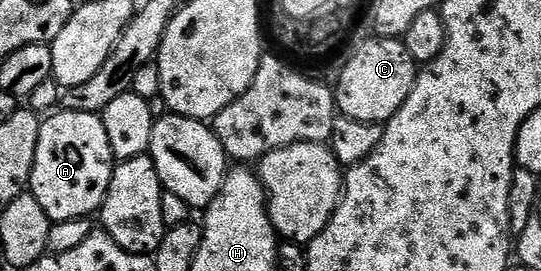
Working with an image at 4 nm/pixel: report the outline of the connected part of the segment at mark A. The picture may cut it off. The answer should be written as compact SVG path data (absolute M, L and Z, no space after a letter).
M58 109L42 121L29 190L39 200L50 223L89 218L105 202L114 165L101 115Z

